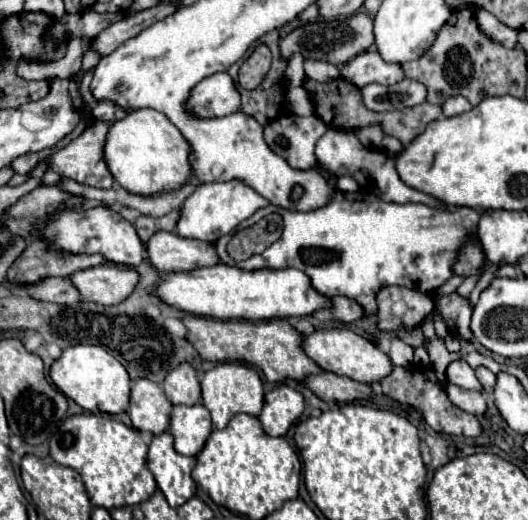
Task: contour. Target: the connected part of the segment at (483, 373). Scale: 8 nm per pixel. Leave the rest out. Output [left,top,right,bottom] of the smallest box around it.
[475,367,495,395]

